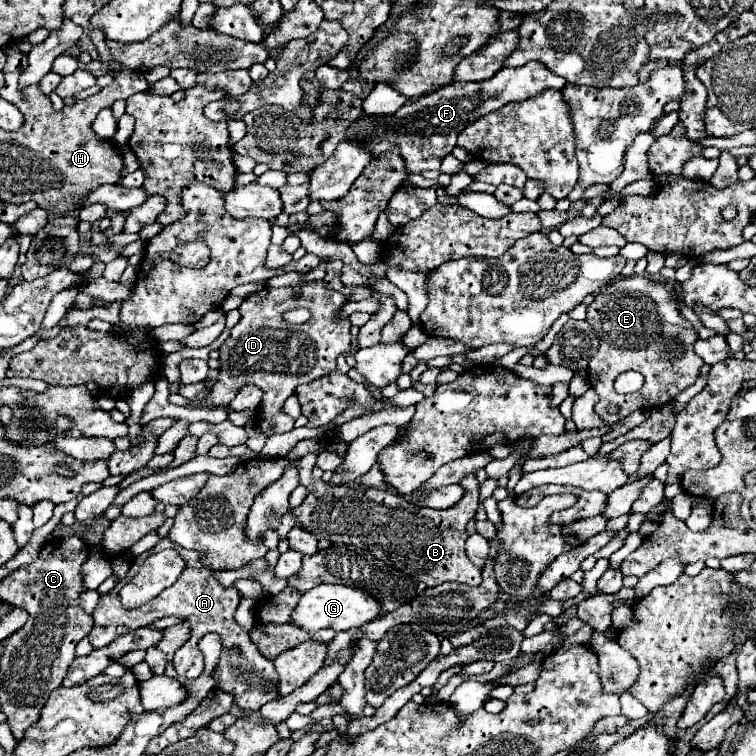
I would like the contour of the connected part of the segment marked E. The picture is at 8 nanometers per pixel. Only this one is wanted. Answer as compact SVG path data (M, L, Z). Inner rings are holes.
M632 275L602 287L588 305L586 319L600 337L598 353L588 363L588 381L600 397L594 409L606 423L616 423L636 409L654 409L670 403L700 377L704 361L694 353L694 341L698 335L690 321L680 313L674 287L674 281ZM630 369L640 371L646 377L646 383L636 393L620 395L612 387L614 379ZM610 405L616 405L618 411L608 413Z

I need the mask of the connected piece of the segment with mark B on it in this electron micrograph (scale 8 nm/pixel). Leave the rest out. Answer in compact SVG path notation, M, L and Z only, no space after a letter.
M312 453L298 459L300 483L308 489L302 505L292 509L296 525L316 535L316 539L328 539L332 543L348 543L370 549L374 557L384 559L386 565L402 569L428 587L436 587L444 581L458 581L468 585L480 583L480 569L466 555L466 523L478 509L478 487L474 475L466 475L460 485L466 489L466 497L450 509L438 511L430 507L414 507L402 495L388 493L376 487L332 487L322 479L312 479Z

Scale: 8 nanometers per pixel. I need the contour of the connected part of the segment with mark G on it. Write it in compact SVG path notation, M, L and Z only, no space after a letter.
M316 585L310 591L306 591L298 605L294 607L290 615L290 623L298 629L304 629L308 633L316 633L320 629L334 629L334 631L348 631L348 629L360 629L362 625L374 621L380 615L378 603L360 589L354 587L342 587L342 585Z

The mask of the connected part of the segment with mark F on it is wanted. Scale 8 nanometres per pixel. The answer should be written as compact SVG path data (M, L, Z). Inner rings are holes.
M530 61L522 67L504 67L492 79L486 81L454 81L446 87L440 87L434 93L428 93L416 101L406 101L392 115L360 115L348 129L346 139L360 143L372 157L380 157L392 149L400 151L404 167L408 173L422 173L428 169L440 169L442 159L456 147L458 133L474 123L476 119L498 111L510 101L524 101L540 95L544 89L562 89L566 81L554 75L544 63Z

